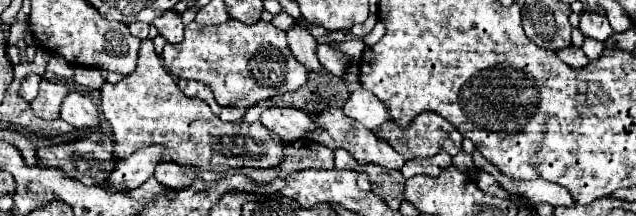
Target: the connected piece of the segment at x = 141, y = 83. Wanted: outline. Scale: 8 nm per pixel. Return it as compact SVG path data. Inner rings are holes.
M151 40L141 42L135 72L125 76L119 84L103 84L101 112L111 124L115 142L113 156L117 160L129 158L139 148L161 144L167 148L167 160L163 162L199 170L227 172L229 168L275 168L275 164L283 162L283 144L271 140L269 130L261 122L223 122L203 100L187 98L179 92L177 80L163 68Z

